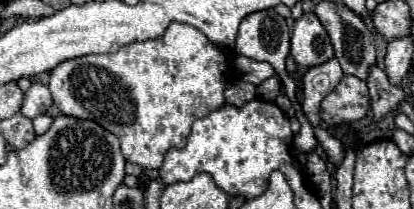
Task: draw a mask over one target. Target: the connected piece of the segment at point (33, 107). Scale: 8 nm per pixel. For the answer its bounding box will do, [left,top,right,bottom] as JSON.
[20,83,52,119]

